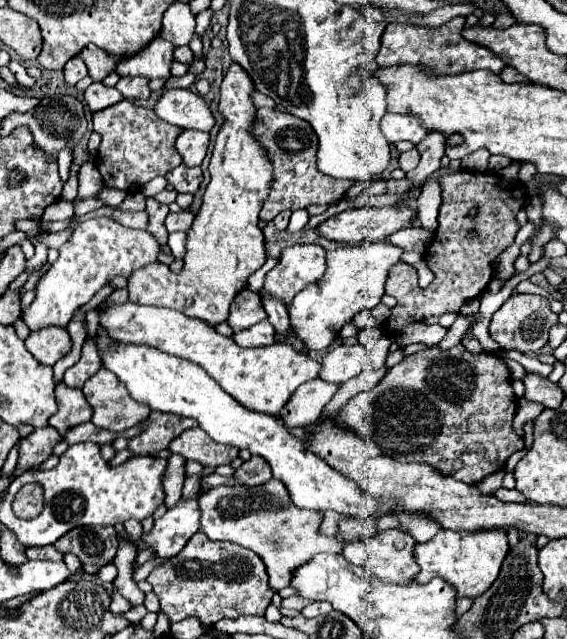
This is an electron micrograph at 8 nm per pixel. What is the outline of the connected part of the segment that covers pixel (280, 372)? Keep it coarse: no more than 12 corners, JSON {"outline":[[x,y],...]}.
{"outline":[[105,303],[99,327],[203,367],[277,415],[321,365],[285,343],[243,349],[175,309]]}

